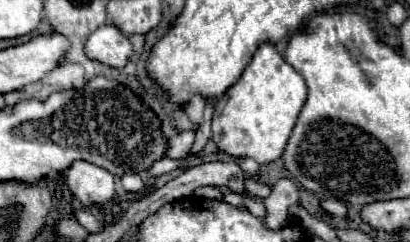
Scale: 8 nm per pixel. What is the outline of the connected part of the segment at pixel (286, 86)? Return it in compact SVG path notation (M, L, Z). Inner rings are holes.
M263 43L255 51L241 79L227 91L223 103L217 101L217 111L213 113L211 121L211 139L219 151L231 157L251 157L259 165L271 163L283 155L305 99L305 79L283 59L283 55L271 43Z

